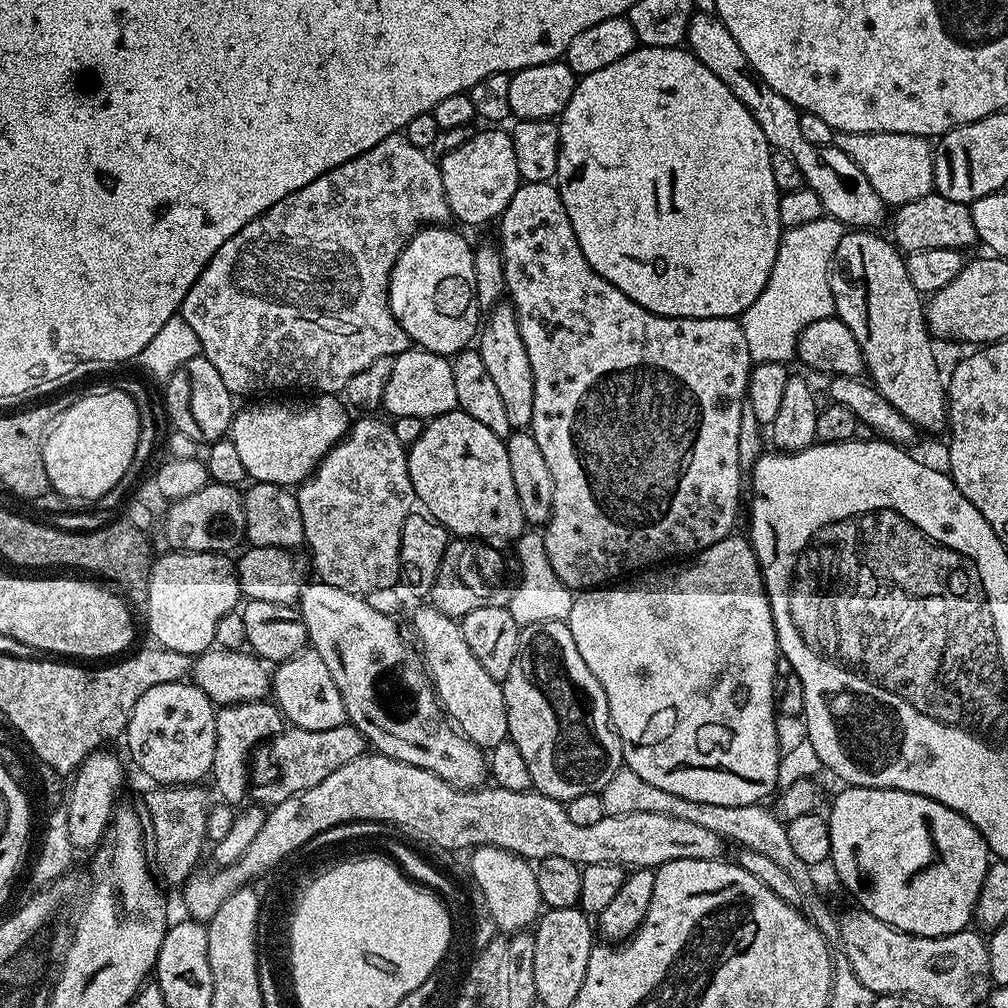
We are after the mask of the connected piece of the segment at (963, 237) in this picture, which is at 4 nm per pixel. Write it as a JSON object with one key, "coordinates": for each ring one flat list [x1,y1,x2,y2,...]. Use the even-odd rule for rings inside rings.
{"coordinates":[[935,190,929,196,914,198,914,202,899,205,893,212,896,213,890,216,890,239,901,253,911,254,939,248,968,250,972,243,977,243,971,207,962,202,950,202,950,198,942,198]]}

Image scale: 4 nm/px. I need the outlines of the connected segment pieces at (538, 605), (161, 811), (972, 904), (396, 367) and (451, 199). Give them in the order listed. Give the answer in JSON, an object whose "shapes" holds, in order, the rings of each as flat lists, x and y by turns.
{"shapes":[[[543,531,521,532,514,547,516,547,516,560,520,563,520,581,514,584,512,596,506,605,514,622,523,626,534,622,567,621,574,592,573,589,565,586,562,578,558,578,558,574,554,574,554,568,550,566,550,558,546,558]],[[156,786,152,793,145,798,144,804,148,807,150,824,150,840,156,843,154,848,154,864,159,875,176,886,183,885,184,881,197,871,200,855,205,855,208,834,206,818,210,807,208,800,209,789,204,786]],[[841,787,841,792,832,800,832,809,826,812,826,819,830,826,830,865,836,871,836,876,849,888,856,892,859,907,874,914,882,922,894,926,903,932,915,936,949,936,955,932,963,932,973,923,976,914,976,903,983,879,990,863,990,849,982,834,962,814,950,810,950,806,942,806,942,802,926,798,922,794,904,792,900,788,854,788]],[[409,346,402,354,392,357,390,366,390,378,386,381,386,392,384,394,383,411,388,411,389,417,395,418,418,418,425,422,433,416,441,416,447,412,457,411,458,393,454,387,454,370,452,360,446,356,439,356,436,352,428,352,419,346]],[[488,126,485,132,473,131,472,136,458,150,450,150,450,154,439,157,440,173,442,174,442,186,446,190,446,202,453,221,461,220,464,224,488,224,499,221,500,216,506,210,510,198,520,188,522,183,518,174,518,162,514,159,514,142,503,127]]]}

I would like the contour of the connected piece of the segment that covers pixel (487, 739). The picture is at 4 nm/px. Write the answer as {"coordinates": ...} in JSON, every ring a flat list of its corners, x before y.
{"coordinates":[[431,606,420,608,412,616,412,628,420,639,424,651,422,668,426,673,441,708,453,724,470,742,479,748,491,750,498,742,508,739,508,715,501,681,490,678,482,670,482,662,470,654,466,638,462,638,459,623,453,617,442,614]]}

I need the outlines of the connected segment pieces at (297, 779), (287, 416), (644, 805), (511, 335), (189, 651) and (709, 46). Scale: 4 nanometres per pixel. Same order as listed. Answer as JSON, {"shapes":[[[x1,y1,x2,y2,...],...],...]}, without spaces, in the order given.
{"shapes":[[[345,722,342,726,334,726,334,730,302,730,291,726,273,736,270,741,272,756,280,767,276,781,268,788,269,805,286,802,294,794,302,790,310,790,310,786,318,786,318,782,330,778,334,770,346,766,346,762,354,762,354,758,365,755,366,741,360,731]],[[316,394,311,398,313,400,309,404,303,404,300,400,260,398,257,404,235,409,230,438,253,481,299,486,320,465,320,459,347,436,350,415,341,397]],[[626,766,618,769,614,778,606,782,602,795,604,811,607,815,645,812,646,814,672,815,674,818,696,822,700,826,718,832,725,840,734,840,740,844,739,847,750,848,756,853,764,854,766,858,773,859,786,874,793,878,794,886,803,897,818,890,812,876,811,865,802,862,790,847,787,823,778,819,775,811,763,803,746,806,714,806,710,802,690,802,686,798,678,798,678,794,666,794,666,790,646,782,646,778,634,774,634,770]],[[500,302,483,317,478,332,478,351,502,397,510,426,513,430,527,429,534,414,534,374,530,370,530,358,526,358,526,346,522,343,516,311,511,303]],[[168,550,165,556,157,555,152,562,152,571,148,573,147,588,148,628,156,639,153,641,161,648,178,650,178,654,186,654,193,658,213,647,218,622,226,614,237,611,242,600,240,583,236,577,236,565,227,555,218,552]],[[697,11,689,22,686,37,686,47,689,52,710,70,710,74,715,74,725,86,730,89,730,94,738,98,750,110,754,122,762,126,762,134,766,134,769,145,775,151,784,152,794,162,798,162,798,170,802,170,802,178,805,185,822,198,822,206,827,215,843,224,848,230,876,230,879,224,886,220,886,205,884,199,870,186,866,174,858,170,858,162,854,162,850,157,836,147,835,143,826,146,818,146,814,142,806,142,806,137,802,135,802,126,800,125,800,112,754,66,750,66,750,58,742,54,742,46,726,30,720,17,711,11]]]}

